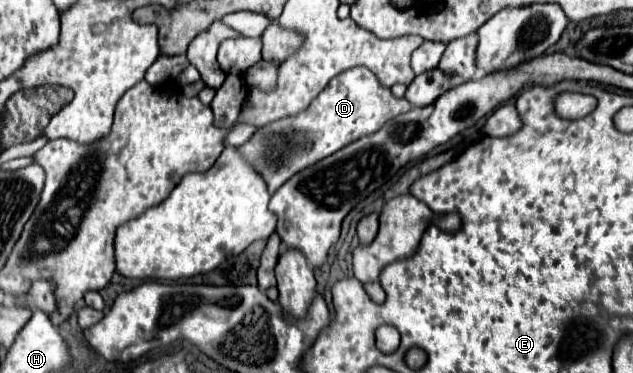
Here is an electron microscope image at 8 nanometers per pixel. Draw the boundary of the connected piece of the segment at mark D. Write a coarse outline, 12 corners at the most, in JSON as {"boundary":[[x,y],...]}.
{"boundary":[[370,69],[336,75],[306,111],[240,153],[274,193],[410,109]]}

